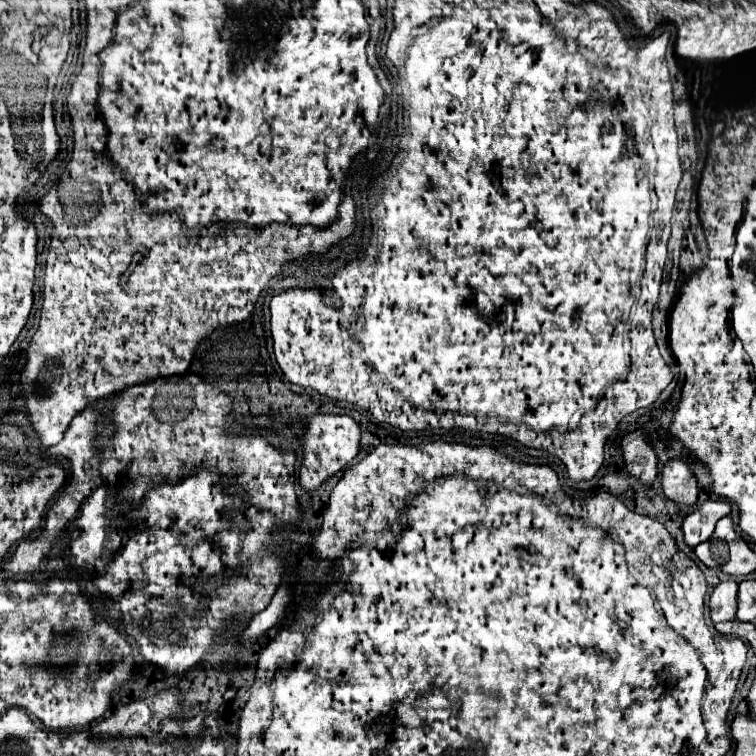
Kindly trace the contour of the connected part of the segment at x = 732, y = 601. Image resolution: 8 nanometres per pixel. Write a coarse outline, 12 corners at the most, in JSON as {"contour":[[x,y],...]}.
{"contour":[[722,581],[710,597],[714,623],[736,619],[738,583]]}

